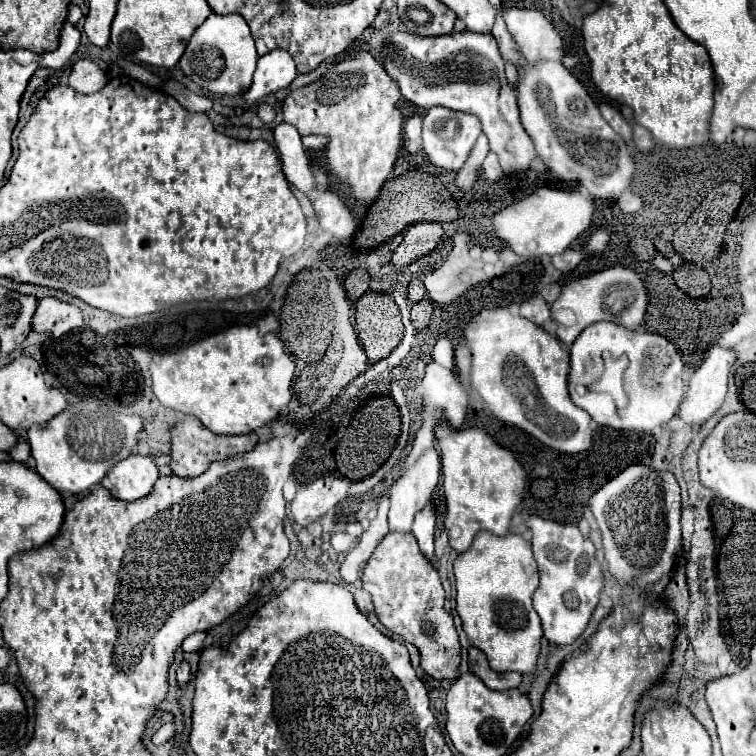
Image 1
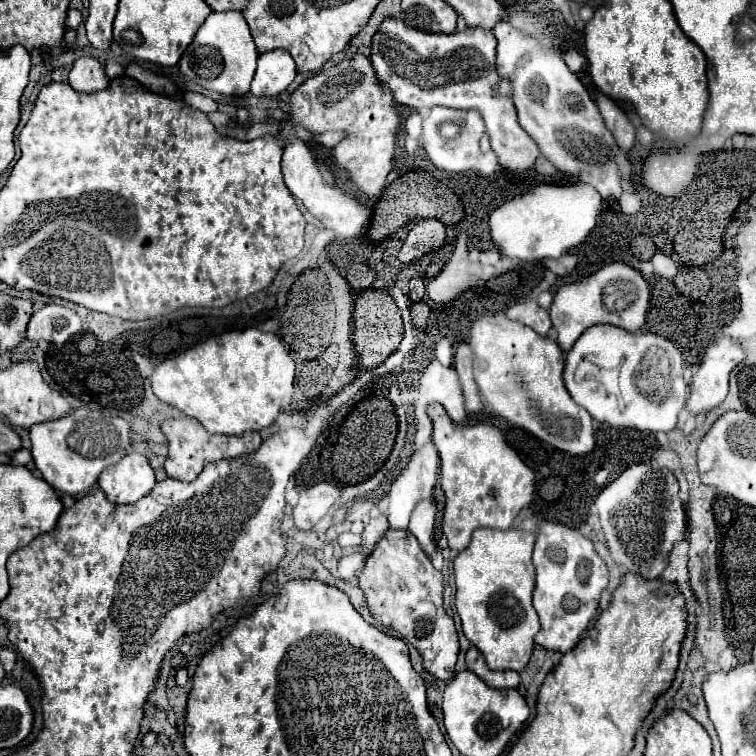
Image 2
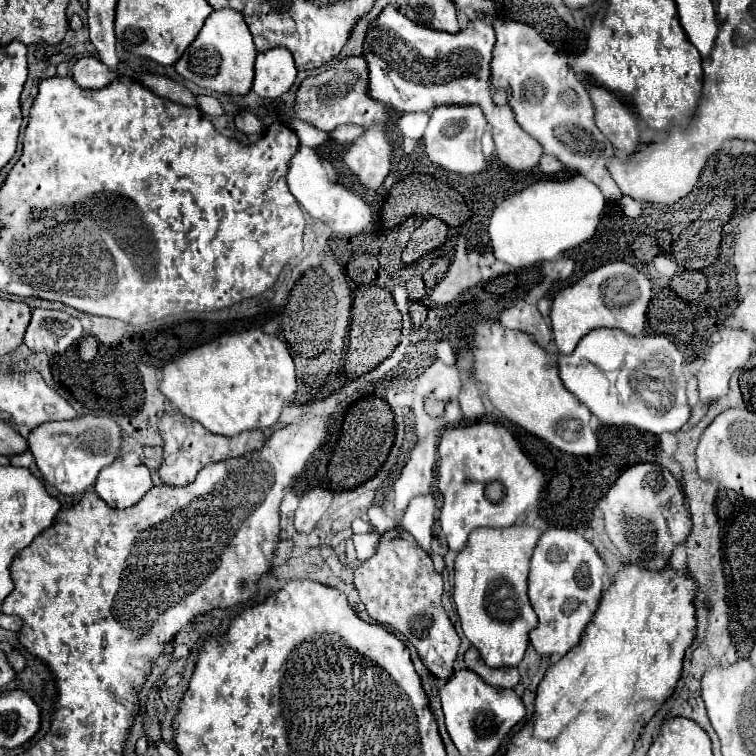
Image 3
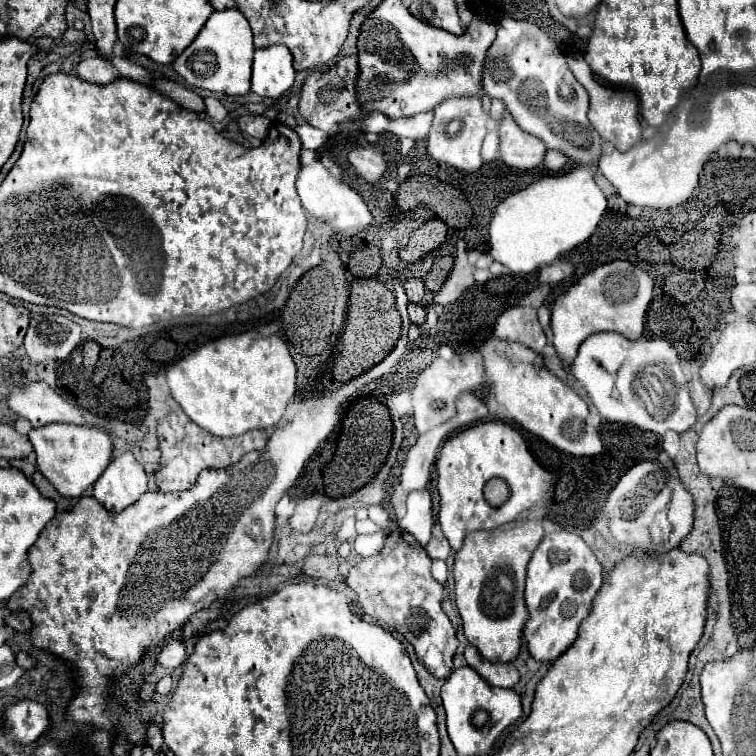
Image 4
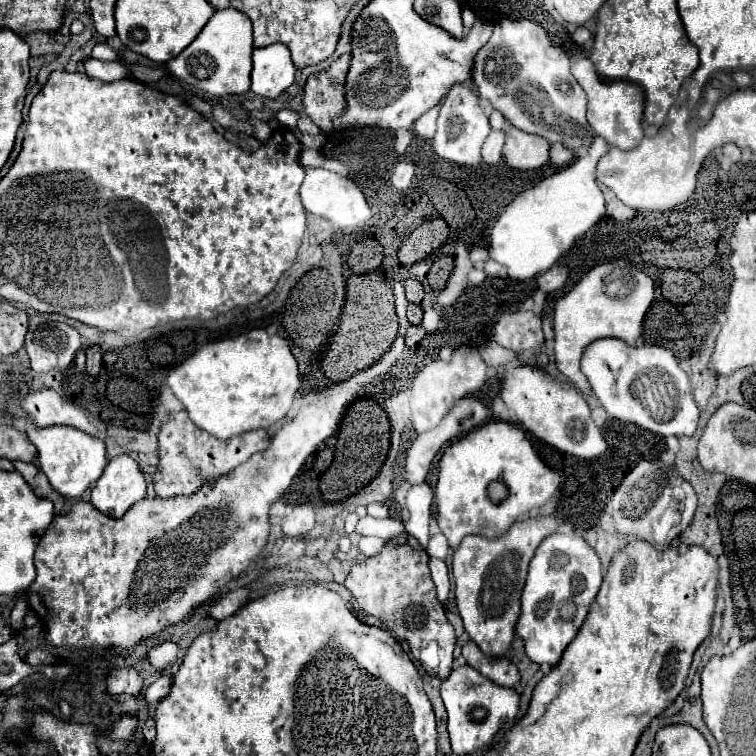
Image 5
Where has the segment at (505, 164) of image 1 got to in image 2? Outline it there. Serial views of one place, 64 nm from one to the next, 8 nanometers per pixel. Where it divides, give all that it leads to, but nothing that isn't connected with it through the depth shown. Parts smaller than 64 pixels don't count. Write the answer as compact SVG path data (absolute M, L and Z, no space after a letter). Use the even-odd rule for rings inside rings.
M384 18L380 30L372 36L370 60L374 72L382 84L386 84L396 104L410 106L414 110L448 106L462 110L478 110L486 122L492 150L498 162L512 170L530 170L540 156L536 142L520 128L516 120L516 108L508 96L498 94L496 72L496 38L492 30L466 28L452 34L434 34L412 28L398 18Z

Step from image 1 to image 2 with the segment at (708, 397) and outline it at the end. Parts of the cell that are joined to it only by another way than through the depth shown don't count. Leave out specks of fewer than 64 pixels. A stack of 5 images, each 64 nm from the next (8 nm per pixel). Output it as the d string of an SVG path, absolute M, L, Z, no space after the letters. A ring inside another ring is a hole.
M722 338L706 350L700 370L692 378L692 394L686 408L696 414L706 414L716 408L728 394L730 372L746 358L738 340Z

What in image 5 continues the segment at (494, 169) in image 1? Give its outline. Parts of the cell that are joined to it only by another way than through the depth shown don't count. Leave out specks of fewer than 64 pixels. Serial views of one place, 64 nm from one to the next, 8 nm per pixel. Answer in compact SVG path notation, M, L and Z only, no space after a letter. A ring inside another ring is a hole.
M468 86L452 88L438 116L438 130L436 130L436 136L432 138L432 150L444 160L450 160L462 166L476 166L482 162L480 148L488 138L488 134L490 134L490 124L484 108L480 106L478 94Z

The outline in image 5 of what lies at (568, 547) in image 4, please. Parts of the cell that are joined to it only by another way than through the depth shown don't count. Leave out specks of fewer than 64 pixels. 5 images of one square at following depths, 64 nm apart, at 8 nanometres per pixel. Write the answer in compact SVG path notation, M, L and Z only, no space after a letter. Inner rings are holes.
M552 534L538 546L522 590L522 612L516 634L524 640L526 654L536 664L556 666L580 630L590 604L602 584L602 564L598 554L578 534Z

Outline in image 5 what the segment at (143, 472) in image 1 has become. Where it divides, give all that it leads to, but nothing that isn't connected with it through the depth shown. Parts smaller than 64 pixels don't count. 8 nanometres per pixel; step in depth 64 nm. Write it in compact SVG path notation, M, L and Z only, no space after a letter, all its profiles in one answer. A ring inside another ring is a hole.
M122 454L108 462L92 490L90 502L102 514L110 518L122 518L126 510L144 496L144 474L128 454Z

